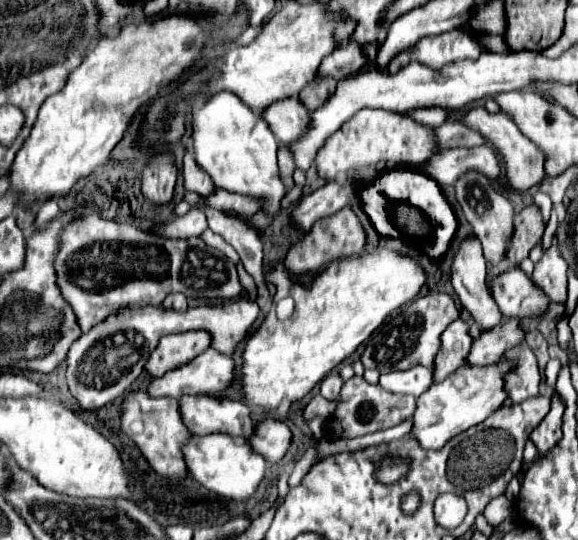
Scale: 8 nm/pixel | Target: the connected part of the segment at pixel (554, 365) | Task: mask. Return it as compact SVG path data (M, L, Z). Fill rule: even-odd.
M550 359L550 361L548 361L544 373L546 377L546 383L548 383L550 387L554 387L554 383L556 383L556 377L558 377L561 368L561 362L558 361L558 359Z

